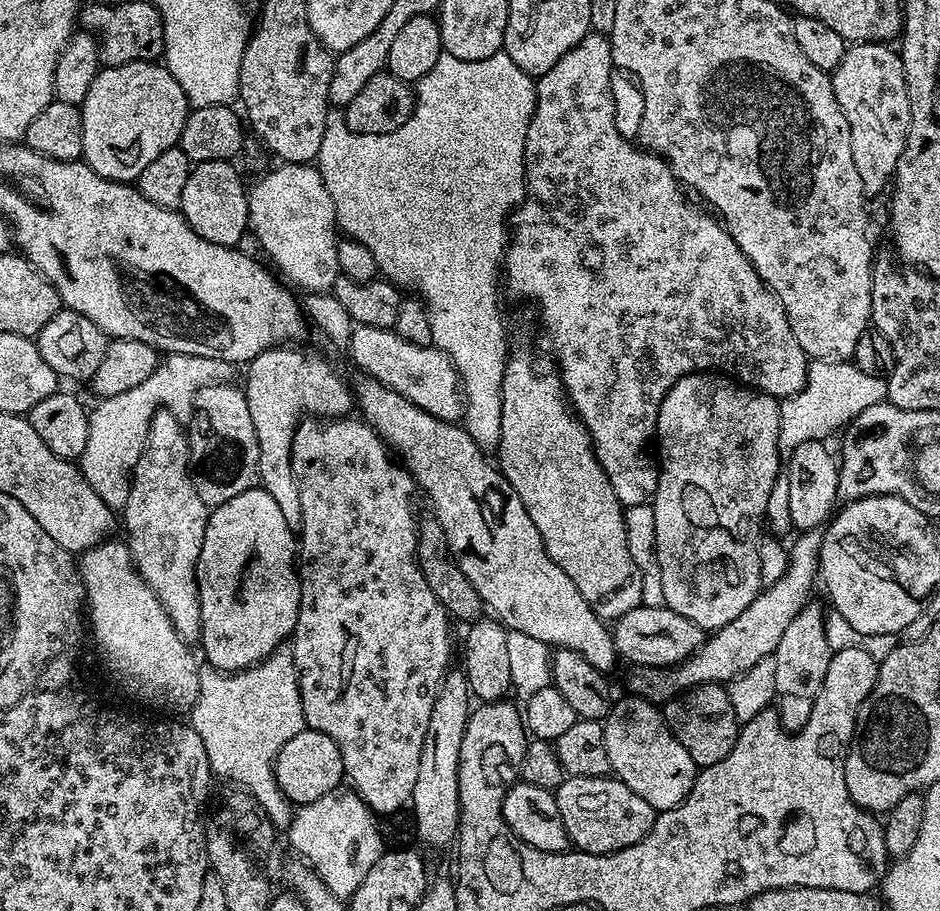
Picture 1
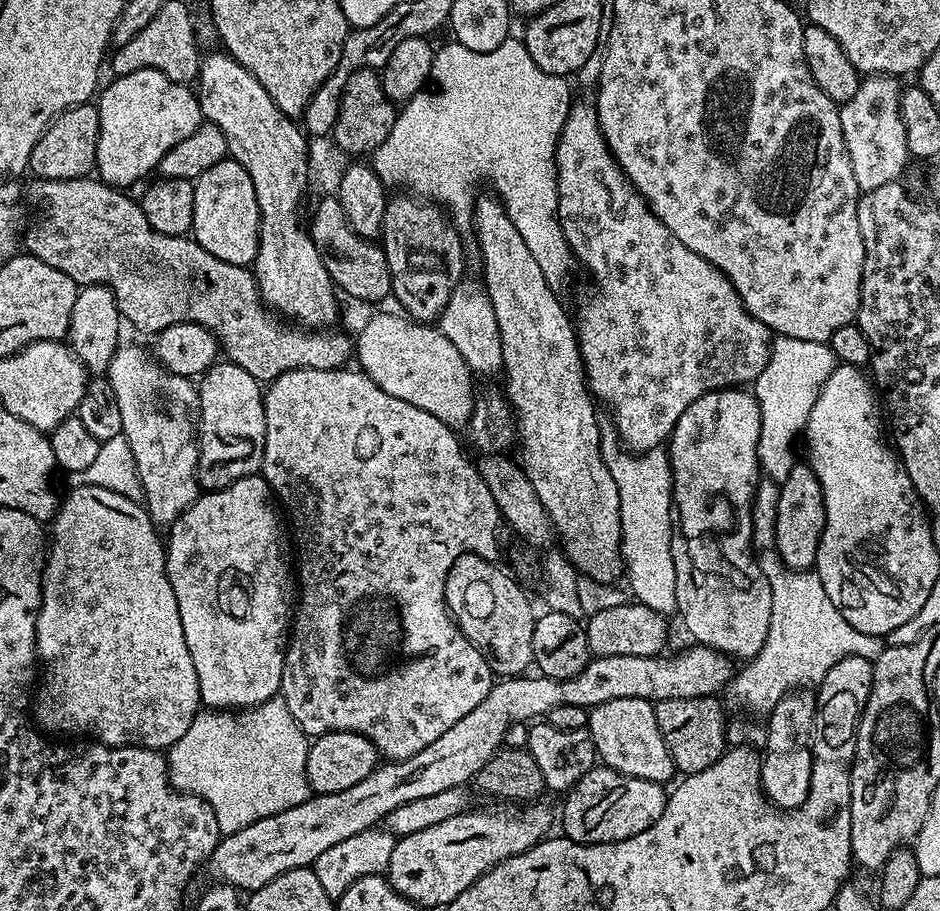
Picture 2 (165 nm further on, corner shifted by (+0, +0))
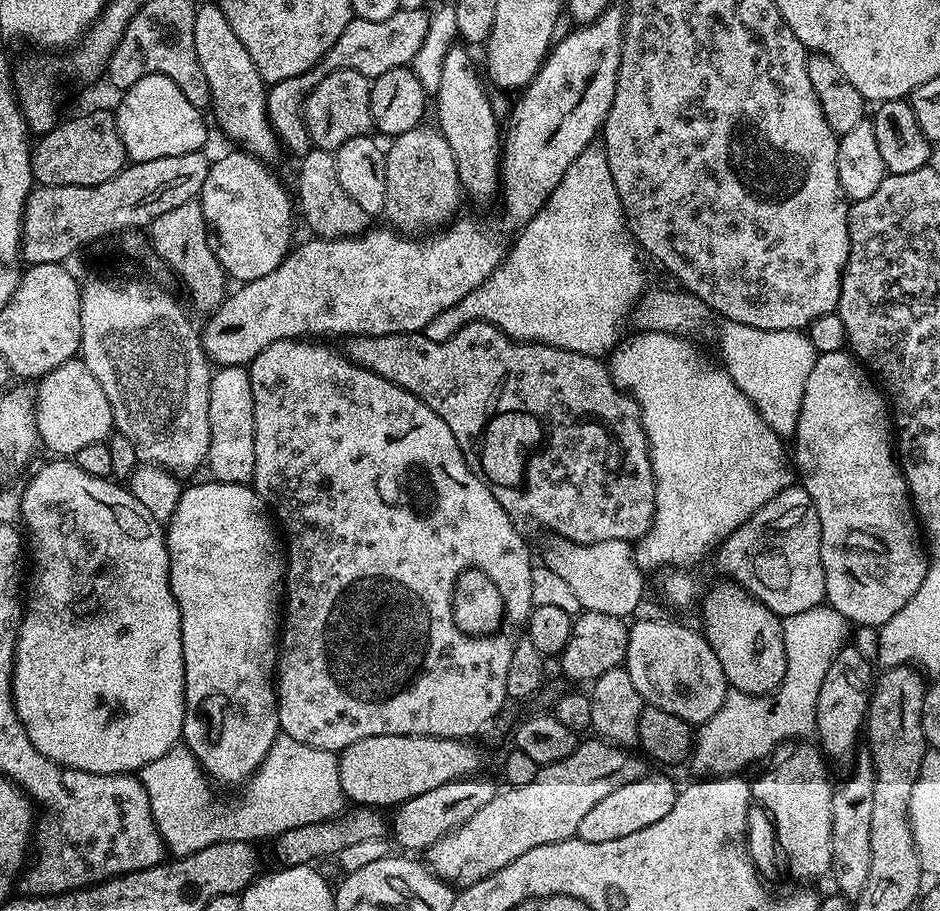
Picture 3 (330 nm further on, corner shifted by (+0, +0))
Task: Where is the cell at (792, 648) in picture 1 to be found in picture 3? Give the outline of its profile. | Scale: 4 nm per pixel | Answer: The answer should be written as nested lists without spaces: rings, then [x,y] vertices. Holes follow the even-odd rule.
[[[785,742],[776,749],[772,765],[757,780],[751,781],[752,799],[768,811],[772,819],[772,828],[776,831],[776,844],[788,863],[788,872],[800,880],[816,880],[819,876],[827,877],[832,870],[832,823],[830,806],[834,780],[828,777],[829,765],[819,747],[812,742]]]

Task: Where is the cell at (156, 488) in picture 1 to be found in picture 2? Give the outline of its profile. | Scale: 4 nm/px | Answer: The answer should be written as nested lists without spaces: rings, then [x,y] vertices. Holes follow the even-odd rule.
[[[136,344],[117,347],[106,379],[122,414],[122,434],[134,454],[148,516],[157,526],[170,526],[202,492],[196,478],[200,453],[197,385],[187,376],[166,370]]]

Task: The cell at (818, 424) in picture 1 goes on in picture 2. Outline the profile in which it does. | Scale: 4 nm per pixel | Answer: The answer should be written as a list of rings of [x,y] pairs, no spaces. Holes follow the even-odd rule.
[[[789,336],[773,339],[766,370],[762,370],[754,382],[754,395],[760,411],[758,462],[763,475],[775,484],[781,485],[786,478],[790,478],[790,470],[798,462],[798,456],[792,453],[792,443],[796,436],[798,440],[808,425],[810,410],[814,410],[814,402],[818,402],[818,394],[837,363],[831,343],[810,342]]]

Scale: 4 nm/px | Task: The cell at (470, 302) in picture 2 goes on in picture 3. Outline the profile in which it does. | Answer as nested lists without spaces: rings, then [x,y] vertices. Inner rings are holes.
[[[590,143],[582,150],[582,154],[578,154],[578,158],[574,158],[574,162],[570,162],[566,174],[562,174],[562,182],[558,182],[558,186],[554,186],[554,194],[550,194],[550,198],[542,206],[542,210],[538,210],[538,214],[534,214],[534,218],[528,225],[520,229],[508,255],[504,257],[503,264],[496,268],[494,274],[490,274],[490,278],[486,278],[486,282],[482,282],[479,288],[470,290],[470,294],[466,294],[466,298],[462,298],[462,302],[458,302],[450,310],[442,310],[442,314],[438,314],[436,318],[430,318],[430,322],[424,327],[423,334],[426,338],[430,338],[430,342],[446,342],[446,338],[455,334],[463,324],[469,324],[475,320],[485,320],[501,328],[514,340],[549,344],[555,348],[574,350],[578,354],[597,358],[607,357],[612,349],[621,343],[620,331],[623,330],[624,324],[626,328],[636,305],[640,303],[641,296],[645,295],[646,289],[649,287],[649,285],[647,286],[648,276],[644,273],[644,264],[640,261],[640,256],[642,257],[641,249],[633,240],[632,233],[628,231],[628,219],[624,216],[622,202],[618,198],[618,190],[614,186],[614,178],[610,178],[610,162],[606,158],[603,143]]]

